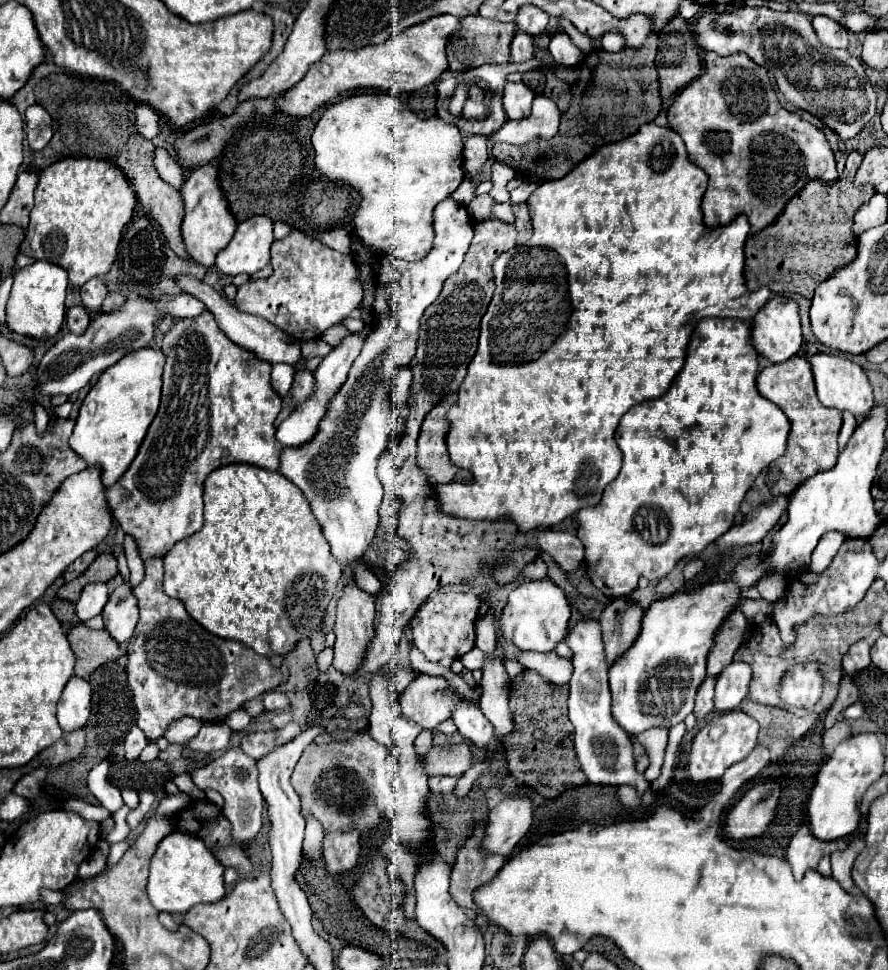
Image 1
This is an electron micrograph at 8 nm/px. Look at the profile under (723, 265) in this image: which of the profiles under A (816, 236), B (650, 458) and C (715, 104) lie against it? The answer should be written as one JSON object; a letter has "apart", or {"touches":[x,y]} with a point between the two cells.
{"A":{"touches":[744,271]},"B":{"touches":[653,398]},"C":{"touches":[706,187]}}

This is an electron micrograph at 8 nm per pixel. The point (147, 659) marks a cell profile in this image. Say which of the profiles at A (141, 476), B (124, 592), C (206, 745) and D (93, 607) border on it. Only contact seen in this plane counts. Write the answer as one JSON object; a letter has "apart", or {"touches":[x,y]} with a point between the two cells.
{"A":{"touches":[153,556]},"B":{"touches":[138,615]},"C":{"touches":[215,720]},"D":"apart"}

